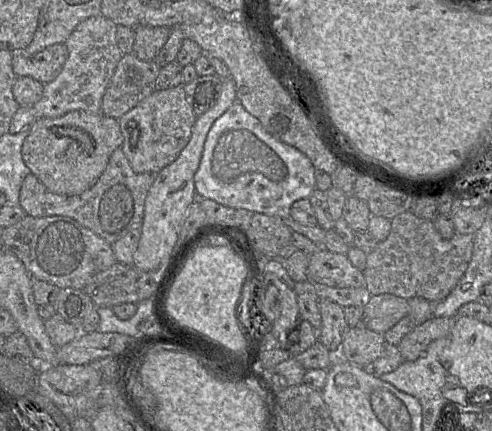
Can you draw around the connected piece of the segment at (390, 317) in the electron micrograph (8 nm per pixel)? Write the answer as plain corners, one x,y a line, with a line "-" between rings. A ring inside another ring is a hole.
389,294
371,295
363,307
363,325
384,334
402,318
409,315
408,299

